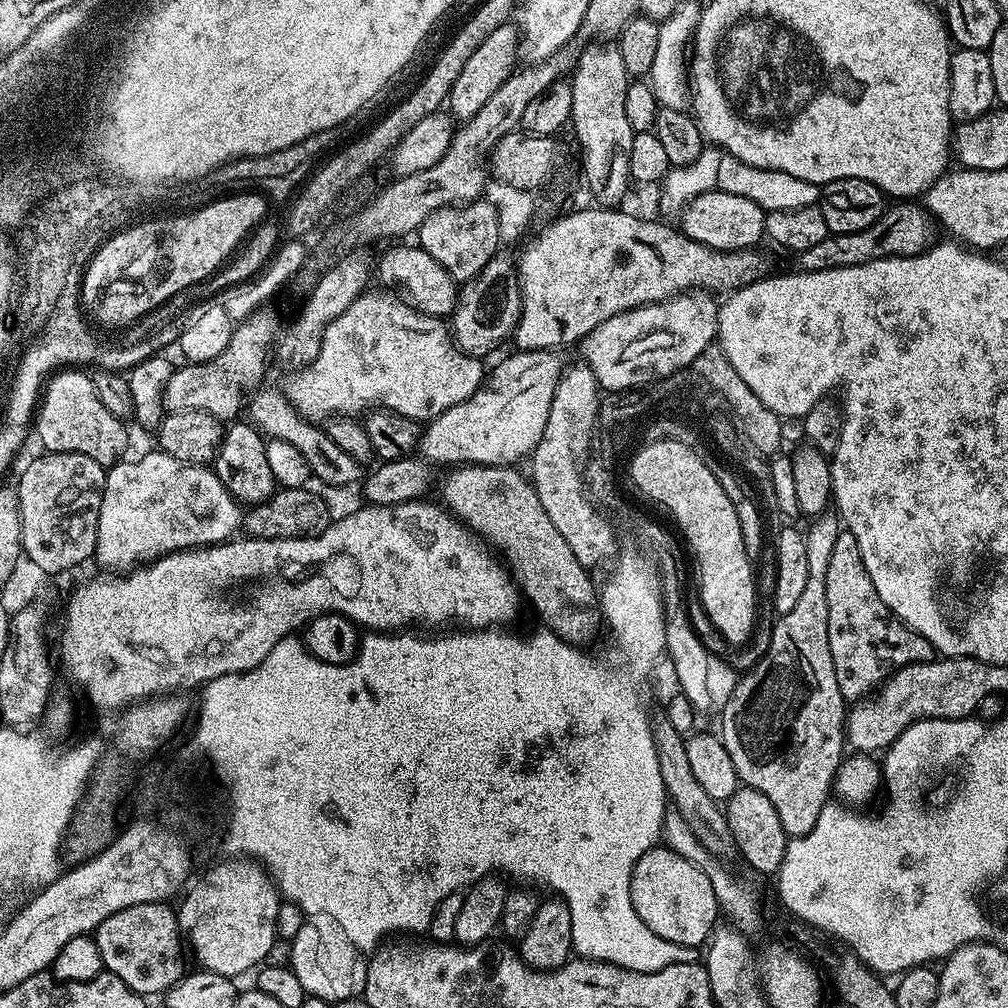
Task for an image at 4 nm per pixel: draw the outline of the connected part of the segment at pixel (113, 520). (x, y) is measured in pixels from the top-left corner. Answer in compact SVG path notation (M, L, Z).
M159 450L146 453L141 460L128 459L111 465L104 478L94 560L102 567L109 568L112 571L109 573L127 574L137 566L147 566L170 552L215 546L227 541L233 535L231 532L241 527L241 505L233 500L211 467L181 464L178 458Z

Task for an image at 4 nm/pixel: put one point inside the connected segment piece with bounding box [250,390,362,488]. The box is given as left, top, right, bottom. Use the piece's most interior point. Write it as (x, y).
(272, 414)

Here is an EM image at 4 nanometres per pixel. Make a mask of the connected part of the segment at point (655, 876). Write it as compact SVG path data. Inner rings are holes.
M667 846L644 852L631 870L631 905L654 934L684 948L701 947L710 937L721 913L710 878L701 867Z

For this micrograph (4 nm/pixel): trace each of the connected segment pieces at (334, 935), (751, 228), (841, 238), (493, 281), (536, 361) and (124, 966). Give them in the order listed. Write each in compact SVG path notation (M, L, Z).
M327 912L309 913L288 948L288 966L297 975L298 982L302 983L309 997L316 996L335 1004L339 1000L347 1000L363 993L368 973L367 959L360 949L346 938L342 926Z
M719 190L700 193L683 205L684 213L680 216L678 227L694 242L702 242L714 250L729 252L743 248L755 248L765 239L764 217L766 212L749 198Z
M896 202L893 206L885 207L884 212L866 230L853 232L833 232L815 243L810 249L799 253L799 267L806 272L818 270L834 270L846 266L862 266L871 260L881 260L887 256L917 256L927 252L937 243L937 221L927 207L916 205L916 202Z
M493 258L476 277L459 289L456 308L450 315L450 331L456 346L469 356L484 358L488 348L502 343L507 336L509 339L520 323L520 278L513 265L511 268L506 261L500 259Z
M552 350L513 353L490 368L475 394L458 402L458 406L450 406L423 429L419 447L423 459L438 466L516 466L523 456L531 457L538 442L542 442L542 430L546 430L546 418L550 418L550 402L562 367Z
M164 902L126 906L126 910L110 914L110 918L97 926L94 933L105 969L117 975L129 990L145 998L153 998L159 992L160 995L167 993L186 974L186 944L182 939L180 921L177 913L168 907Z

